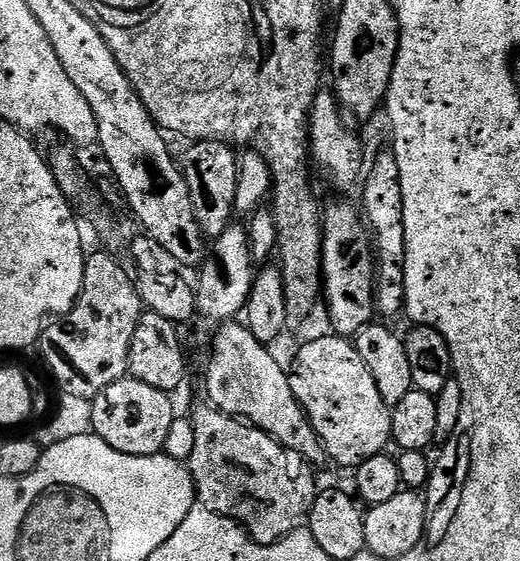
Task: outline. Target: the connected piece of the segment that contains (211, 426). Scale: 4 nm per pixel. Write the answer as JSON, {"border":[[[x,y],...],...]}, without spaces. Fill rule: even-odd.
{"border":[[[212,407],[204,408],[191,413],[195,427],[195,451],[191,451],[187,462],[200,504],[221,517],[229,517],[237,524],[244,525],[250,537],[259,545],[274,545],[291,531],[302,528],[309,520],[309,512],[319,492],[319,484],[313,478],[314,470],[309,462],[297,453],[289,452],[271,434],[263,432],[256,425],[229,417]]]}

